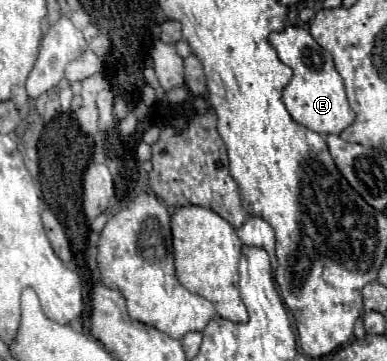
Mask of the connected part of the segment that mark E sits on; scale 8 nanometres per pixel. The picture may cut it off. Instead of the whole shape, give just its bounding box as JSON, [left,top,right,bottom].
[269,27,353,135]

